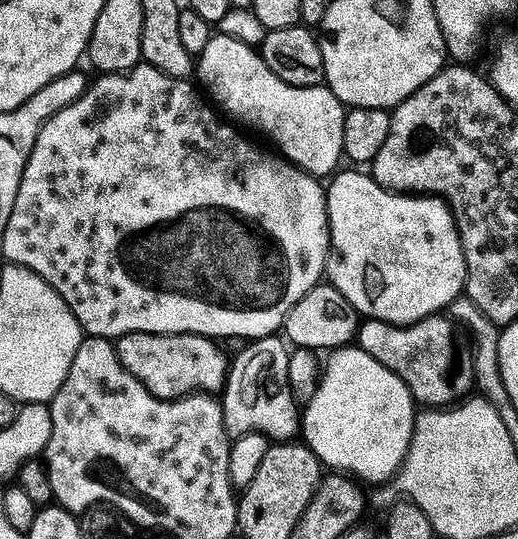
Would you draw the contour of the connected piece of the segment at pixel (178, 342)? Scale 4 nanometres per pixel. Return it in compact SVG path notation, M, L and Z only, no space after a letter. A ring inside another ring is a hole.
M131 335L128 339L134 358L132 370L137 379L145 381L145 385L157 399L177 401L195 393L218 393L223 390L224 380L228 374L228 359L222 356L217 342L198 335Z

